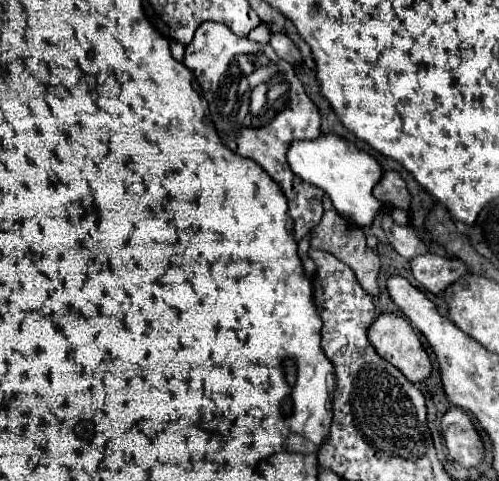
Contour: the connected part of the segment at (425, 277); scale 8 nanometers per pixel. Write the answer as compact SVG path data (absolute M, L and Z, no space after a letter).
M427 252L411 258L411 272L423 288L433 294L441 294L449 284L467 274L467 266L461 260L451 260Z

